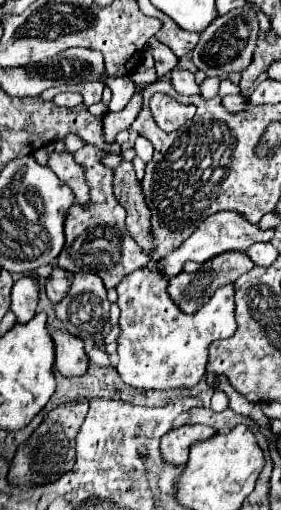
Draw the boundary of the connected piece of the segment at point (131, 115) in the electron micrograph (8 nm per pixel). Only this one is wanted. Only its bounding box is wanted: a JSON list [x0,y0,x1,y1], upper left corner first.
[102,89,142,145]

